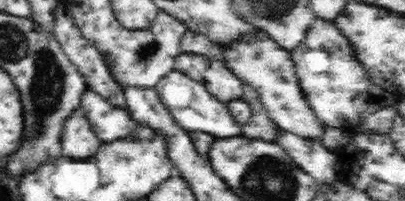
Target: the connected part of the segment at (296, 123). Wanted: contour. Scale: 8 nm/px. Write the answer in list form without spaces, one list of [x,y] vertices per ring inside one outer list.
[[[266,33],[259,36],[255,42],[239,43],[225,48],[225,60],[227,67],[234,70],[243,82],[255,87],[277,127],[323,145],[323,136],[328,126],[311,107],[310,100],[299,83],[294,57],[290,51],[277,44],[277,41]]]

